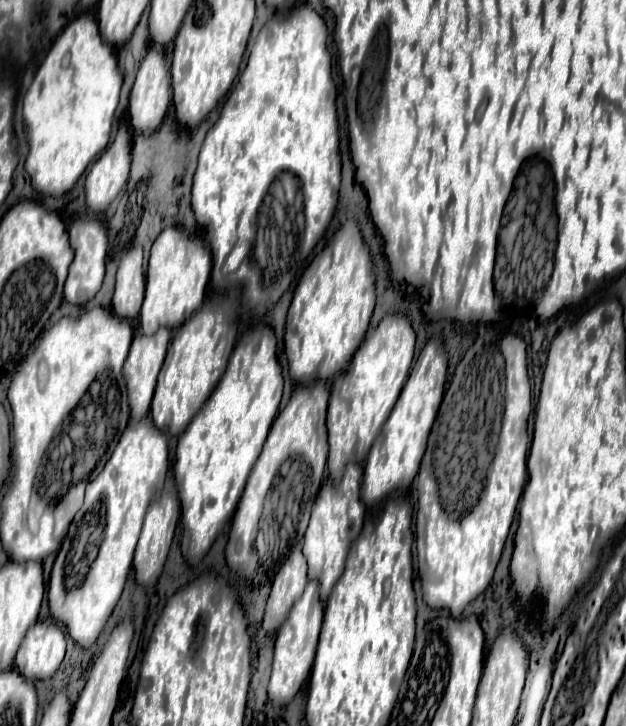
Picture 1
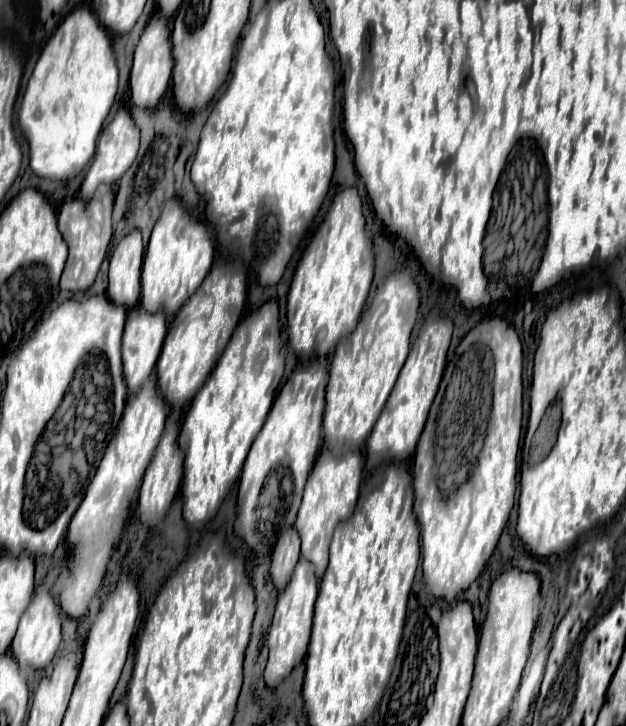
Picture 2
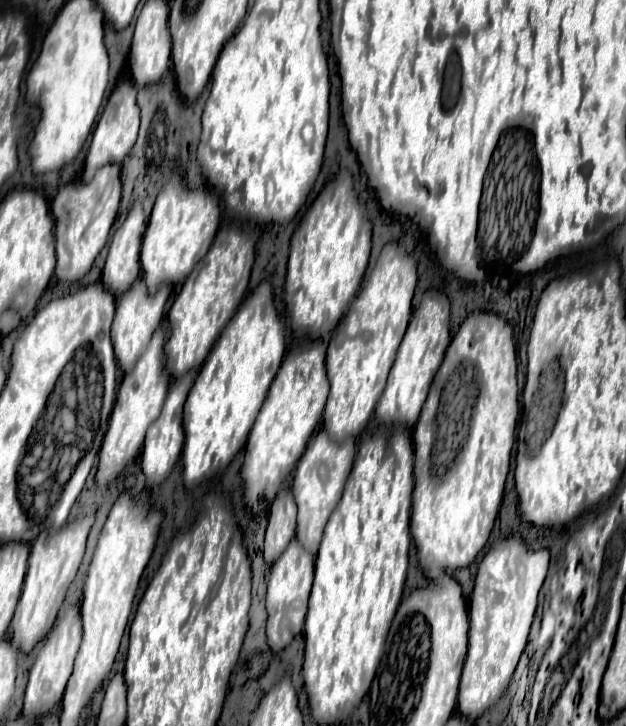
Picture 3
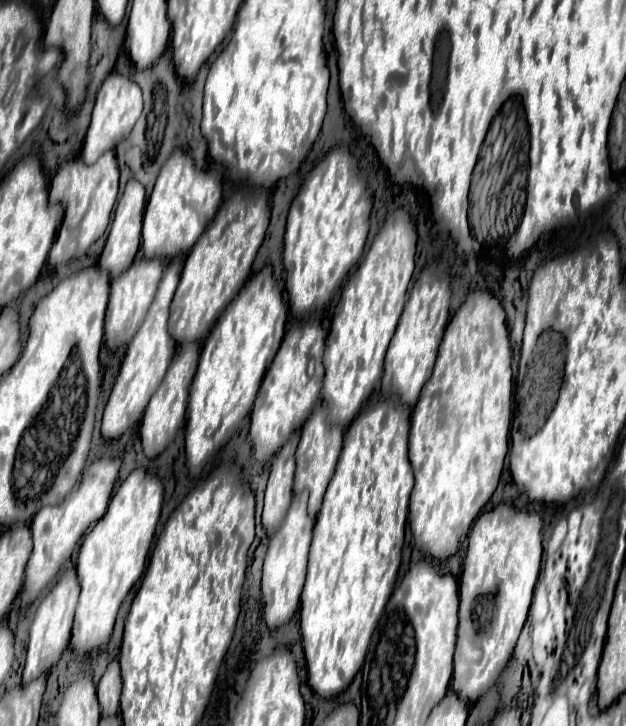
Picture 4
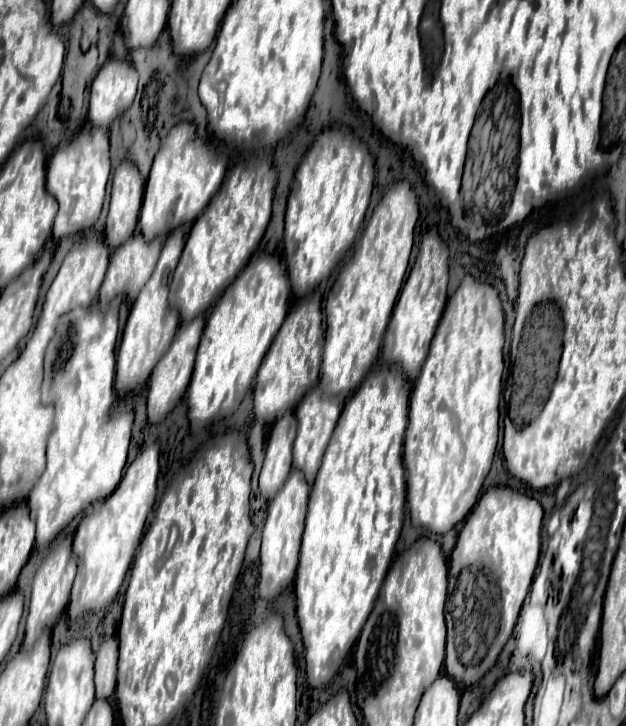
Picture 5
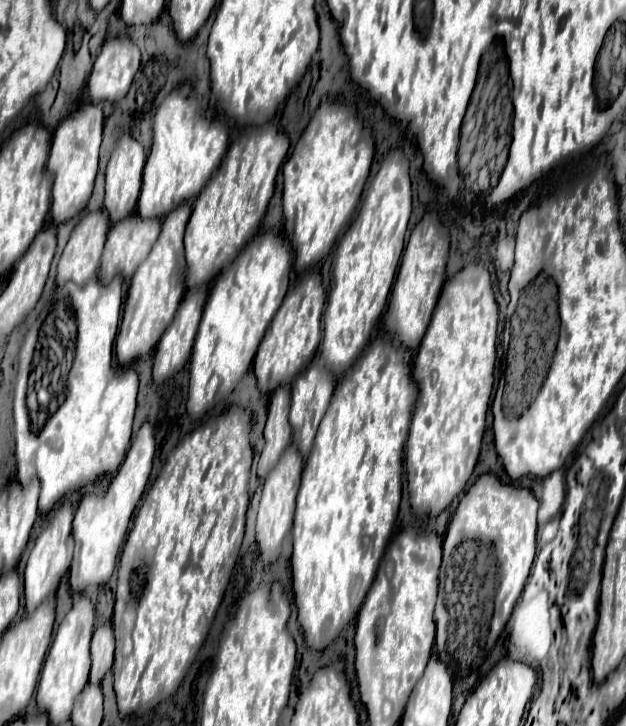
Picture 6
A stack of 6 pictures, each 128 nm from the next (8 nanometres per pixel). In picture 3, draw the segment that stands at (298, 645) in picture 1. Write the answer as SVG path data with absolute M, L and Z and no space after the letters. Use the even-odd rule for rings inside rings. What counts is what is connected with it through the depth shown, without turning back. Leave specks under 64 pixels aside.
M294 536L282 556L272 564L268 578L268 594L266 594L266 610L268 610L268 646L272 652L280 652L286 648L296 634L304 628L304 616L308 608L310 586L314 580L314 556L298 542Z

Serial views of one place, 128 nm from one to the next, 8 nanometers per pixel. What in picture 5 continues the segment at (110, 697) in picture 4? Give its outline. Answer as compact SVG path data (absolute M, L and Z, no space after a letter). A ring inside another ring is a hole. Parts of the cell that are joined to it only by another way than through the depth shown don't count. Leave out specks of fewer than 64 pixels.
M108 636L102 640L100 650L96 654L96 696L110 698L116 688L116 662L118 662L118 640L116 636Z

